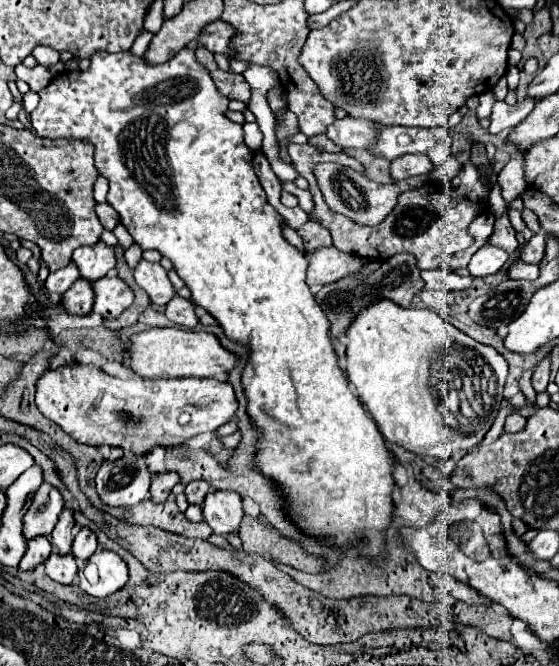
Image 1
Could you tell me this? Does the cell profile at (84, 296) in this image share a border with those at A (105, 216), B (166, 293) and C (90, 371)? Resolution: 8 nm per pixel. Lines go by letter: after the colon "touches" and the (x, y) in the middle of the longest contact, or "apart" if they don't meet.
A: apart
B: apart
C: apart

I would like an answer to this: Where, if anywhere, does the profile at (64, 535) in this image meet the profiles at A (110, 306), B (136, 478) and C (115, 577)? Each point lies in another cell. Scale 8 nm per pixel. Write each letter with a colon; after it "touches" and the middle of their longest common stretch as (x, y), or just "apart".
A: apart
B: apart
C: apart

